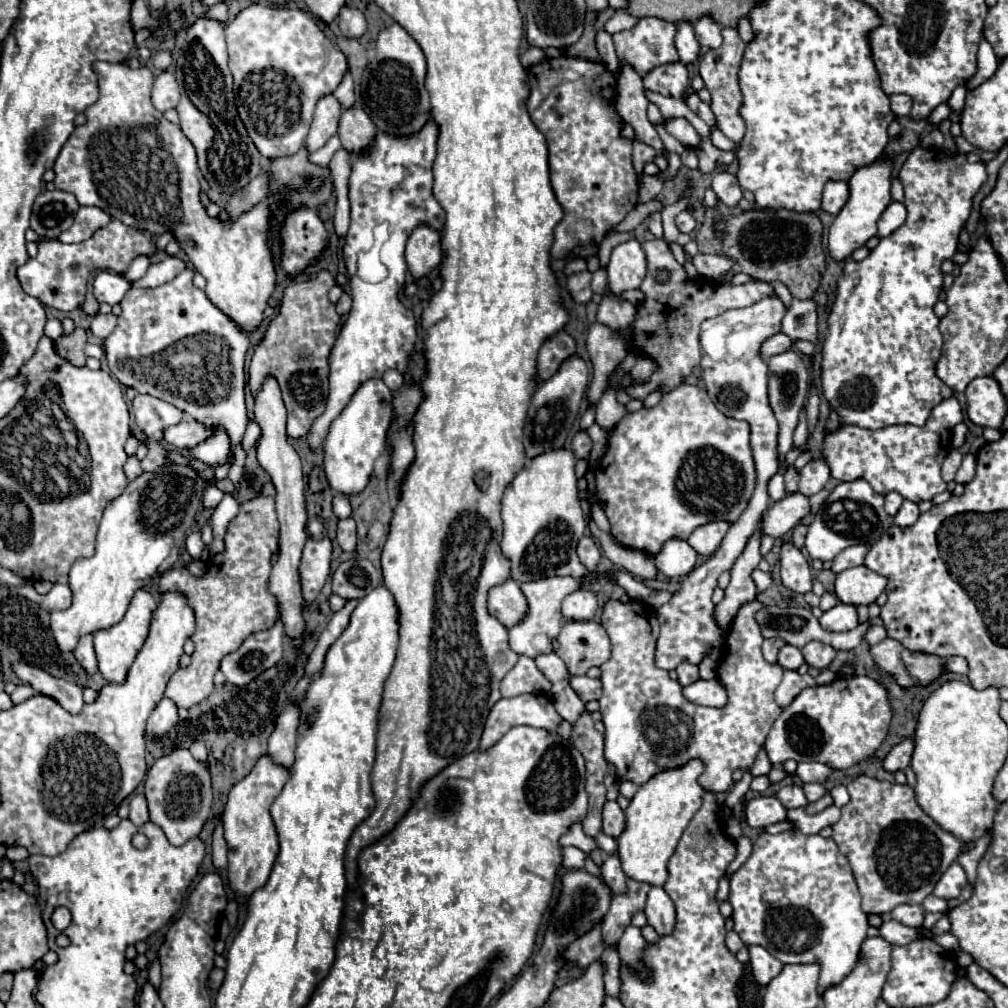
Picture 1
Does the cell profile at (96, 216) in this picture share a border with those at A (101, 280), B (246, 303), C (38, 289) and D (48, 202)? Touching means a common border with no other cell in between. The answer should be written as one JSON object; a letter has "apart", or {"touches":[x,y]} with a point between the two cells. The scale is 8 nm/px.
{"A":"apart","B":{"touches":[98,208]},"C":{"touches":[86,239]},"D":{"touches":[71,224]}}

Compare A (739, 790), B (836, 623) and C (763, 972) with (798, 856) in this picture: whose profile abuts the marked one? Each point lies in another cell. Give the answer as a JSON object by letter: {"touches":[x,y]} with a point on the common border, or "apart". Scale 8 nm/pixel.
{"A":"apart","B":"apart","C":{"touches":[768,951]}}

